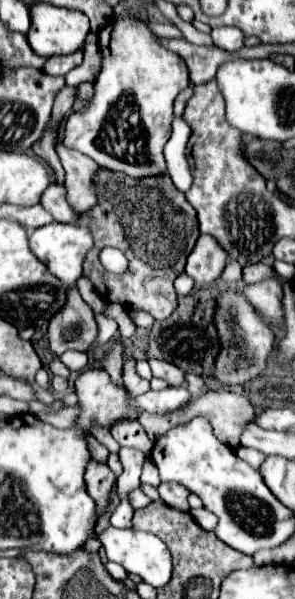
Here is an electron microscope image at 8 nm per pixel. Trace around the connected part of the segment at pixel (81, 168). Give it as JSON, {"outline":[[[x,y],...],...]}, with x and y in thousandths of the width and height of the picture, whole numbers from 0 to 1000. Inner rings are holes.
{"outline":[[[190,232],[183,249],[210,269],[210,279],[224,285],[224,336],[237,336],[237,346],[264,356],[298,352],[325,342],[325,319],[312,312],[312,292],[332,285],[332,272],[264,252],[224,249],[210,235]]]}

